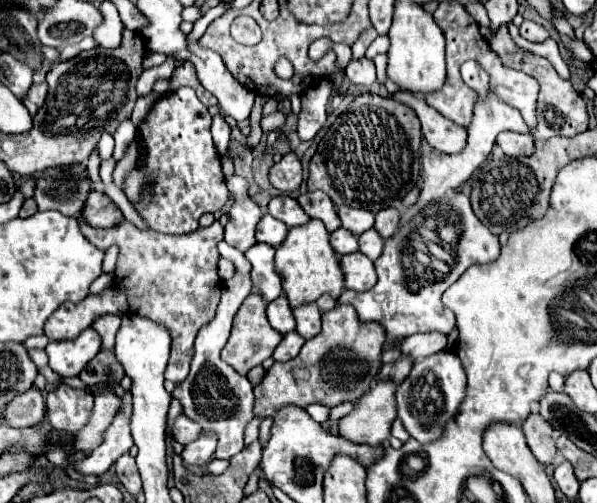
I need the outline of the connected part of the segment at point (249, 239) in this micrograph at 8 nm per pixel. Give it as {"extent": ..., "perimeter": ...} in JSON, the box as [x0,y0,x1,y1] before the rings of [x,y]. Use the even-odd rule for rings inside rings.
{"extent":[225,176,261,252],"perimeter":[[[233,176],[226,180],[227,188],[235,196],[235,204],[229,210],[229,222],[225,224],[225,242],[245,252],[255,244],[255,226],[261,220],[259,206],[247,194],[247,180]]]}

